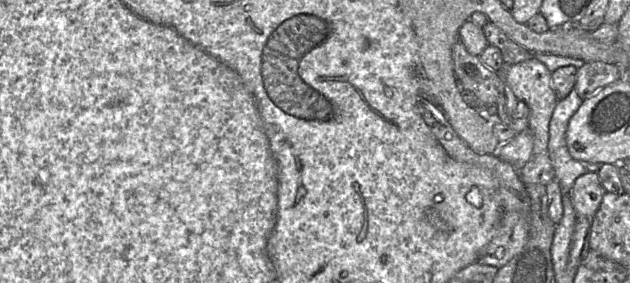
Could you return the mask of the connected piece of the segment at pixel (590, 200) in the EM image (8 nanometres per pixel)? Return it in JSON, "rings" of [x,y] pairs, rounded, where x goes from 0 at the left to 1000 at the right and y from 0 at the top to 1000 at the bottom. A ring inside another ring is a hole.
{"rings":[[[932,604],[919,622],[913,636],[903,693],[914,763],[938,774],[952,728],[960,678],[948,608]]]}

